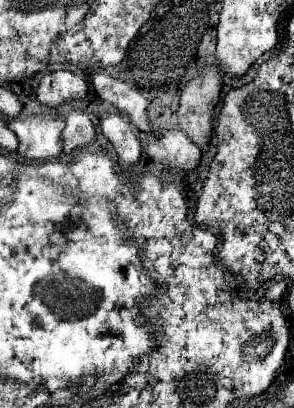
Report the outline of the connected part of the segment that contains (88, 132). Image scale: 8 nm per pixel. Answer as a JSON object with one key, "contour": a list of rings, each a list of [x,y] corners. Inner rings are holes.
{"contour":[[[75,108],[65,116],[65,128],[61,132],[63,152],[69,154],[75,148],[87,146],[95,140],[95,128],[91,116],[83,108]]]}

